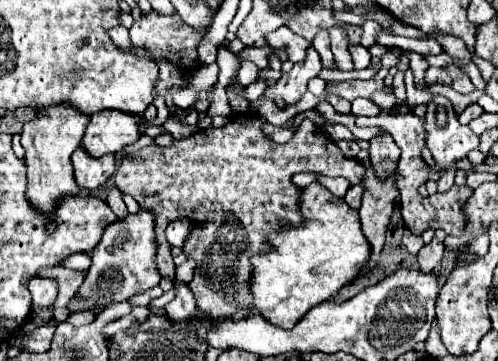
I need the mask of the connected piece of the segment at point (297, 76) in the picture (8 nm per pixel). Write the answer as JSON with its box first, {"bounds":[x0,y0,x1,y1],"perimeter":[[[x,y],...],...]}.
{"bounds":[264,45,322,105],"perimeter":[[[310,45],[310,49],[306,51],[306,59],[298,65],[292,67],[292,71],[284,73],[282,79],[276,85],[270,85],[264,91],[264,97],[272,97],[272,95],[280,95],[284,97],[286,105],[292,105],[300,99],[300,95],[306,91],[306,83],[316,77],[322,69],[320,63],[320,55],[316,53],[316,49]]]}

